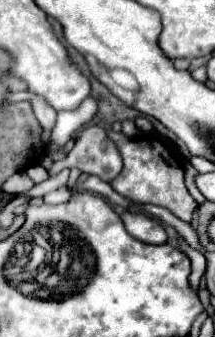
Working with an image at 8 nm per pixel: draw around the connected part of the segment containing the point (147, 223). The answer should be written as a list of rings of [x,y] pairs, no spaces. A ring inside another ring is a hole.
[[[125,212],[125,214],[121,214],[121,220],[123,220],[127,232],[145,244],[165,244],[167,242],[167,232],[163,230],[163,226],[157,220],[145,216],[141,212],[139,214]]]

